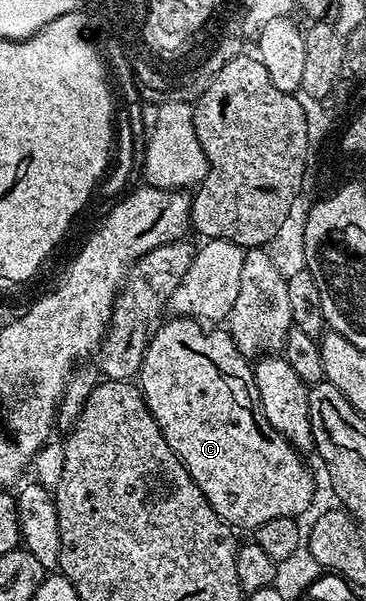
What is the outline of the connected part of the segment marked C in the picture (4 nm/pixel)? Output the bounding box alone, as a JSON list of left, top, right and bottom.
[139,316,313,530]

